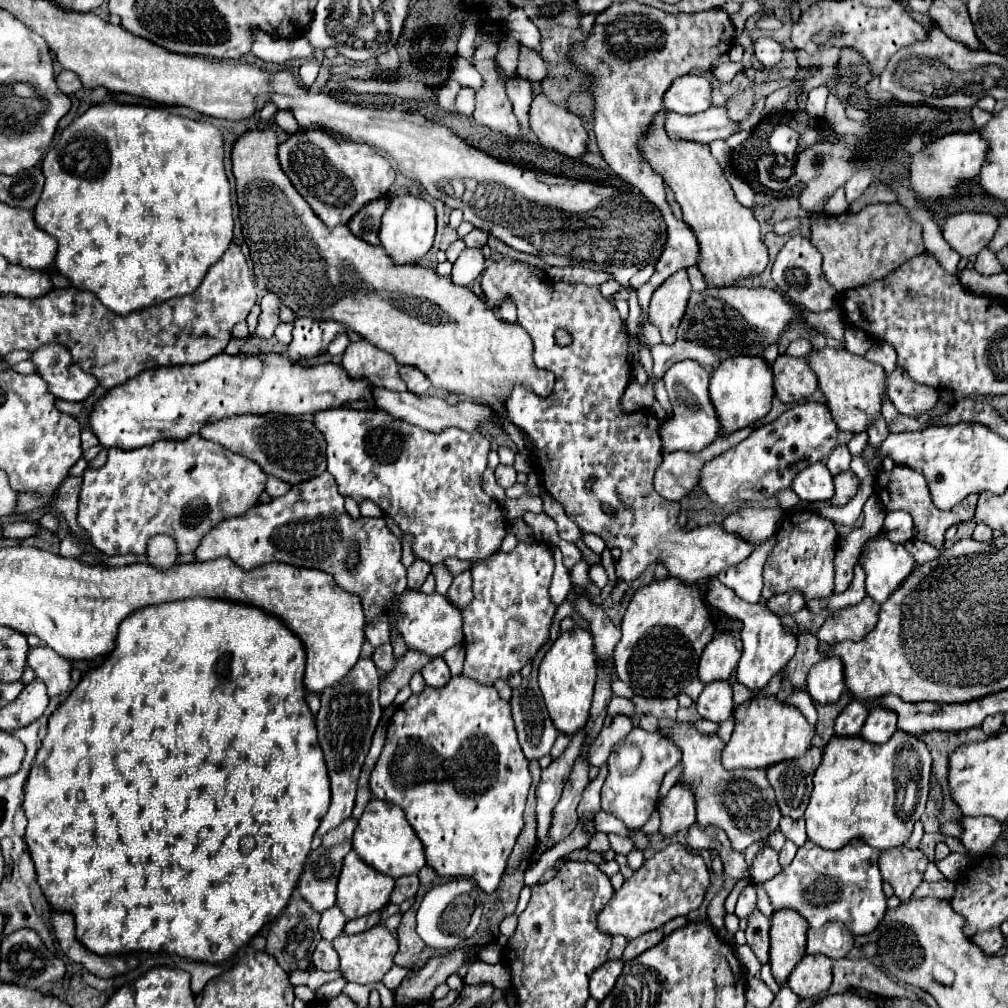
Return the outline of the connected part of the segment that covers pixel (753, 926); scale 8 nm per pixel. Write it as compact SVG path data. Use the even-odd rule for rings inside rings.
M757 907L753 909L753 915L747 917L749 925L745 929L747 933L747 945L753 949L755 957L761 961L761 965L769 963L769 917L765 917Z

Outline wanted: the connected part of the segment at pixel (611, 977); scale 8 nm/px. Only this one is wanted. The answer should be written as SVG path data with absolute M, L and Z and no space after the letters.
M607 961L605 965L601 965L591 975L591 983L589 983L591 997L595 997L597 1001L601 1001L613 989L613 985L615 985L621 969L623 969L623 961Z

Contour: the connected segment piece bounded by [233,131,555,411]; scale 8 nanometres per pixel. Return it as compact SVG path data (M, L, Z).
M249 131L239 137L233 145L233 173L237 177L239 217L251 251L257 285L275 293L297 317L345 323L375 347L389 351L399 365L417 367L435 389L483 397L483 403L495 411L505 411L505 401L517 383L525 383L541 397L551 395L555 377L533 365L533 343L521 325L501 321L483 299L475 297L467 287L453 285L449 277L439 277L433 269L417 263L393 263L393 259L387 259L383 247L373 247L357 239L347 225L339 225L337 229L325 227L281 171L277 135L273 131Z

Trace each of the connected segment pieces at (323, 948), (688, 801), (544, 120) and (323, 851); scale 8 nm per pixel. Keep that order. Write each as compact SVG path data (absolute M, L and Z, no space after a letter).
M321 941L313 953L313 965L323 971L337 971L339 969L339 955L329 941Z
M675 785L661 801L659 815L675 815L675 823L661 823L659 833L673 837L679 831L689 829L695 823L695 795L689 785Z
M537 95L529 107L529 125L539 145L579 159L587 147L587 131L575 113L555 105L547 95Z
M343 841L333 847L315 845L305 861L305 871L299 879L301 897L311 903L315 911L325 911L335 905L337 879L341 873L343 859L351 849L351 841Z

